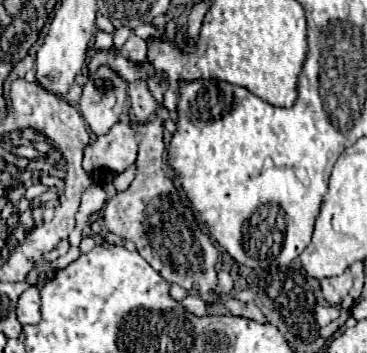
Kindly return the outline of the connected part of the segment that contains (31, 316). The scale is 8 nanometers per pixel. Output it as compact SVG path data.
M30 286L28 290L22 292L16 306L16 314L20 324L24 326L40 322L40 290L36 286Z

